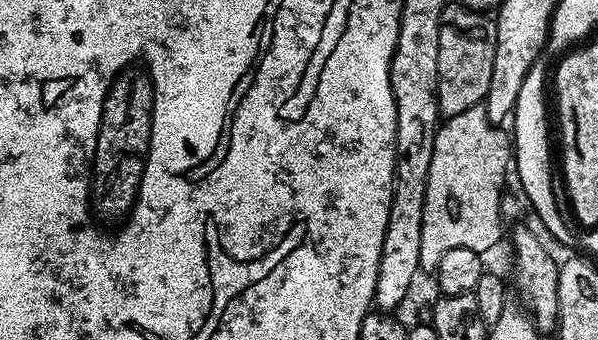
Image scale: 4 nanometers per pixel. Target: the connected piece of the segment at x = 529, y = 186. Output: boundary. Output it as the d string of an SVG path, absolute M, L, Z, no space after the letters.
M541 64L534 65L520 87L516 107L512 114L512 165L518 168L518 181L522 184L522 193L530 200L538 221L562 245L575 244L576 237L570 234L562 213L558 210L558 201L554 198L554 177L550 174L550 133L546 130L546 89L548 93L548 73Z

